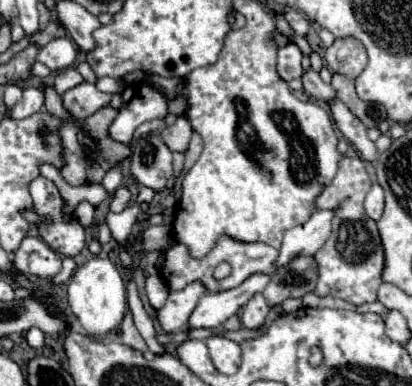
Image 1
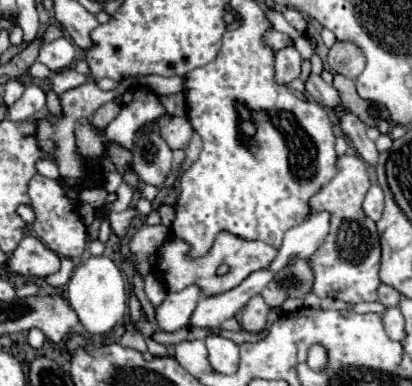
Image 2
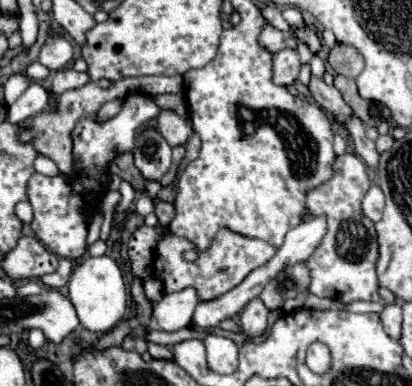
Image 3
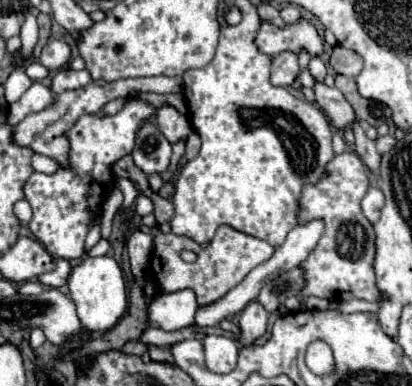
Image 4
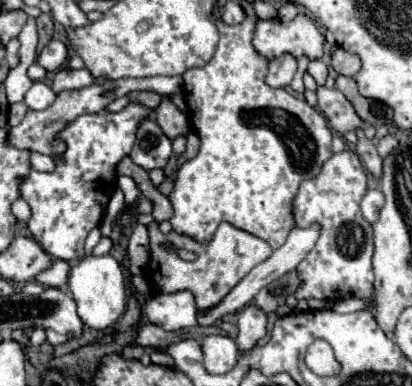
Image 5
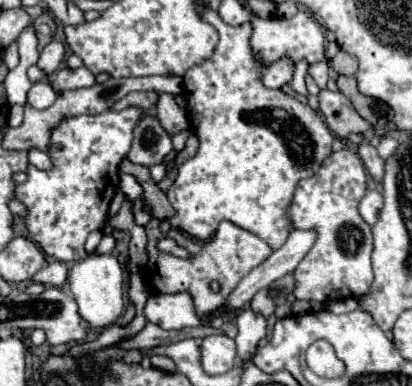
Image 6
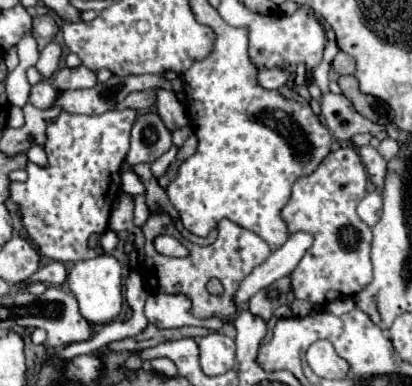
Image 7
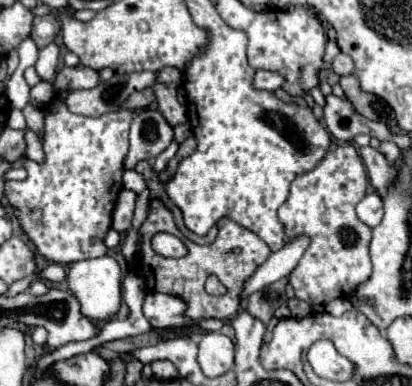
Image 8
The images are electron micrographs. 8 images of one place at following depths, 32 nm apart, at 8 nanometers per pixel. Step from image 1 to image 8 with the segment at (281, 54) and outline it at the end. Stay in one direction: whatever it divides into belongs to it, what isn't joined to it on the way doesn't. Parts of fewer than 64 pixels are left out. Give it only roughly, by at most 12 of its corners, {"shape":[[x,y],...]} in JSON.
{"shape":[[258,70],[254,86],[278,90],[284,76],[270,70]]}

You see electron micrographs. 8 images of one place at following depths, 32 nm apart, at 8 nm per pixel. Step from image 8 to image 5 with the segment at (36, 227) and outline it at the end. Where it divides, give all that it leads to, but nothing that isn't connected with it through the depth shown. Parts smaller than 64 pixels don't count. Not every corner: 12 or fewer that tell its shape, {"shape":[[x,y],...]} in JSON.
{"shape":[[84,114],[58,138],[54,172],[20,186],[28,228],[54,258],[84,258],[84,240],[116,190],[116,164],[140,120]]}

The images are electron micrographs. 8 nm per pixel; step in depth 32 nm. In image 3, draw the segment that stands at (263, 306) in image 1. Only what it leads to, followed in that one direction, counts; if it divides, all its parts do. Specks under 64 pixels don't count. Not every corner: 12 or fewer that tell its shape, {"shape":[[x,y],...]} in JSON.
{"shape":[[252,298],[242,314],[240,328],[248,336],[266,330],[268,308]]}

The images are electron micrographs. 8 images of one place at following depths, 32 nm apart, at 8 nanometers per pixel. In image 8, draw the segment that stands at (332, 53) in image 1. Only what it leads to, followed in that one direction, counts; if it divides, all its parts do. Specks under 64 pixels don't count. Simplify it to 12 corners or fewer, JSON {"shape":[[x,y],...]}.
{"shape":[[340,52],[332,70],[340,76],[354,72],[354,60]]}

